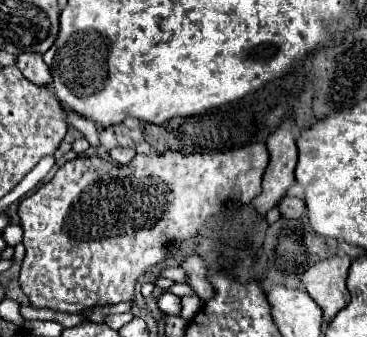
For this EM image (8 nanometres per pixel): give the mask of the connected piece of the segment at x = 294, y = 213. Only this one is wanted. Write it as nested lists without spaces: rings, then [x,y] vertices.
[[[285,196],[279,204],[279,212],[281,212],[281,218],[299,218],[301,214],[305,214],[305,202],[301,198]]]

